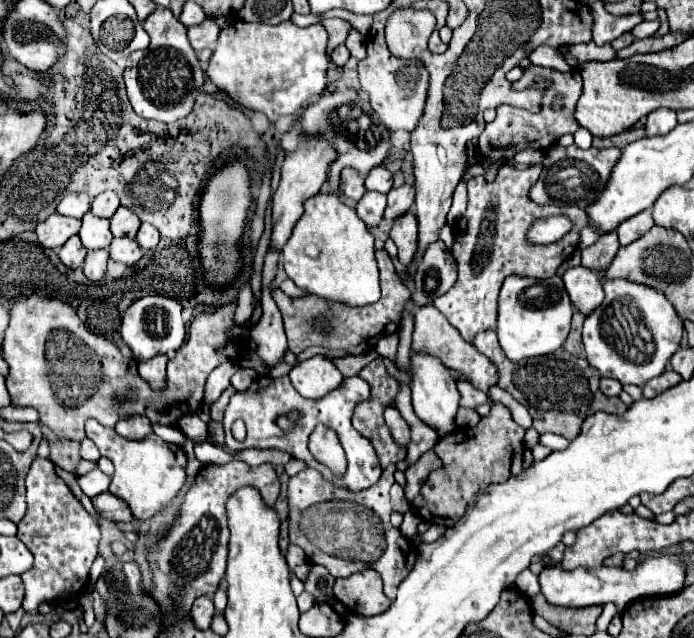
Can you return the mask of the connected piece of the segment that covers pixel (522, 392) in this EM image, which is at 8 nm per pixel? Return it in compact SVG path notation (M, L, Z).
M485 330L473 338L473 346L485 354L499 370L499 388L509 392L519 404L523 404L531 418L537 432L555 432L565 436L567 440L577 438L581 432L581 424L585 418L593 416L595 412L609 412L609 414L625 414L627 406L619 398L607 398L599 390L599 370L593 370L585 358L577 358L563 348L549 354L529 358L529 364L517 364L505 358L495 330Z

